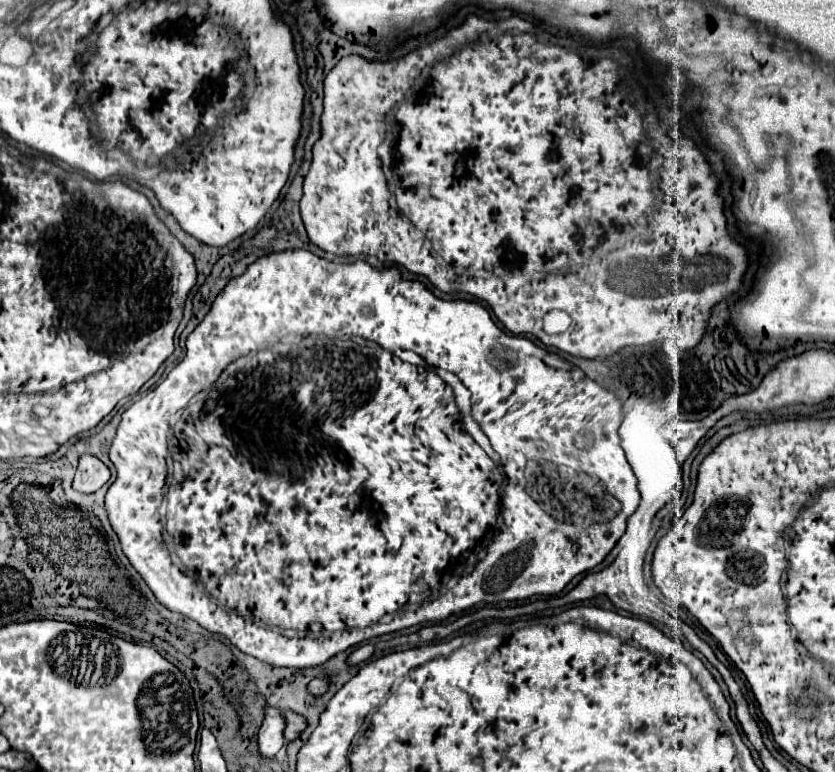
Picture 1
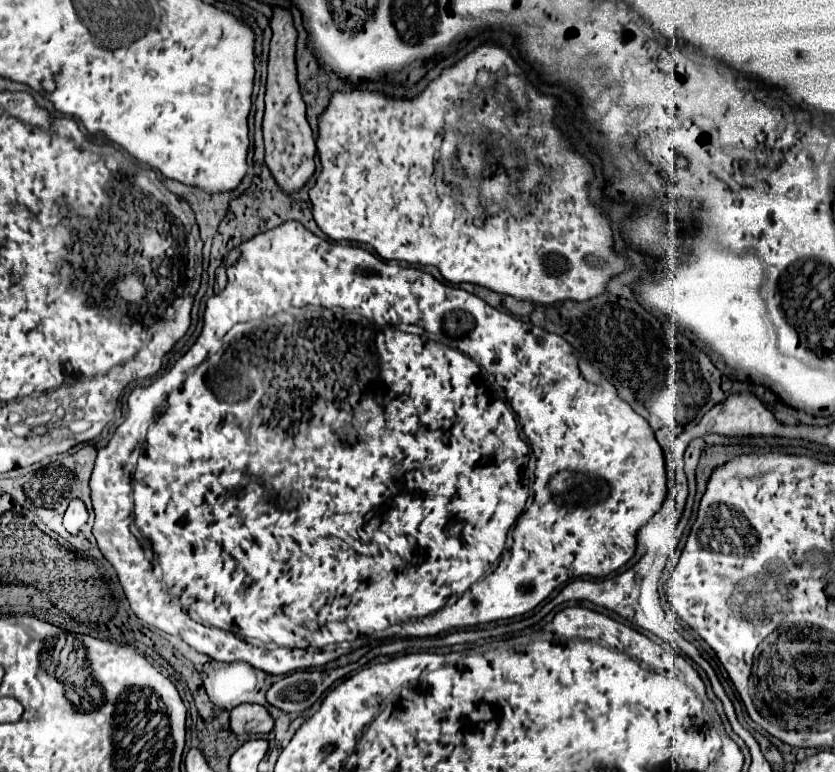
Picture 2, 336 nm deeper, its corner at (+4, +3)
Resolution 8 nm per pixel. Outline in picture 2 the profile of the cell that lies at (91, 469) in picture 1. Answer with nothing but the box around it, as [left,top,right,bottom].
[63,498,87,534]

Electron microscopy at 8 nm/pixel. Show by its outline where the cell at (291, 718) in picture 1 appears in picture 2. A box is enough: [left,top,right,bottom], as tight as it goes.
[231,704,275,736]

